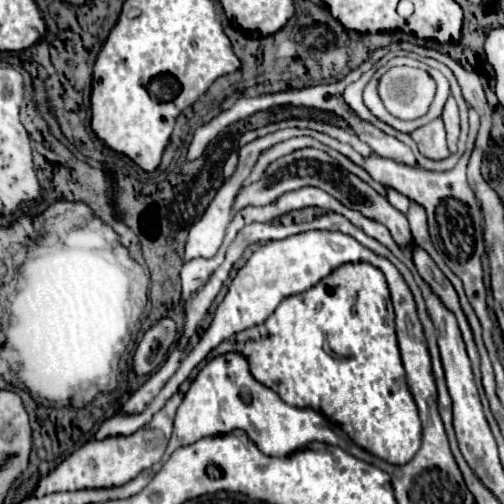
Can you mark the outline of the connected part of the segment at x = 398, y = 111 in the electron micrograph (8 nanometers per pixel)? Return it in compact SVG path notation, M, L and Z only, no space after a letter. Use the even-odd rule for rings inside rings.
M392 68L380 80L380 98L386 110L400 120L424 116L434 100L436 84L420 68Z

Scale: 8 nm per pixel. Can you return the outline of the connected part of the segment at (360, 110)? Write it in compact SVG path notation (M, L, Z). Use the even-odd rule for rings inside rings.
M372 68L370 72L366 72L360 80L356 80L356 82L352 82L346 90L344 90L344 100L346 100L346 104L360 116L360 118L364 118L364 120L368 120L368 122L372 122L376 128L380 128L382 132L386 132L386 134L392 134L392 136L396 136L398 132L394 130L394 128L390 128L388 124L384 124L382 120L378 120L376 116L372 116L372 112L366 108L366 104L362 102L362 90L364 90L364 86L368 84L368 80L374 76L374 72L376 72L376 68Z

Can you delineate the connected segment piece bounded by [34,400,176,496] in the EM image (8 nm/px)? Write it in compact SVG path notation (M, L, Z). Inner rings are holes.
M168 400L168 406L156 412L154 418L144 428L136 430L130 436L108 436L104 440L86 442L82 448L72 452L60 464L60 468L52 470L44 480L38 482L34 496L46 496L52 492L68 492L68 490L82 490L82 488L110 488L110 486L122 486L130 482L142 470L148 470L152 464L156 464L162 458L172 434L174 406L176 402Z

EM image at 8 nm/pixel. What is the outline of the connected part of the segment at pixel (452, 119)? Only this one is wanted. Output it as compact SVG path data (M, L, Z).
M452 96L444 104L442 120L444 120L444 126L446 126L446 134L448 134L448 148L454 154L456 152L458 134L460 134L460 118L458 118L458 106L456 106L456 102L454 102Z

